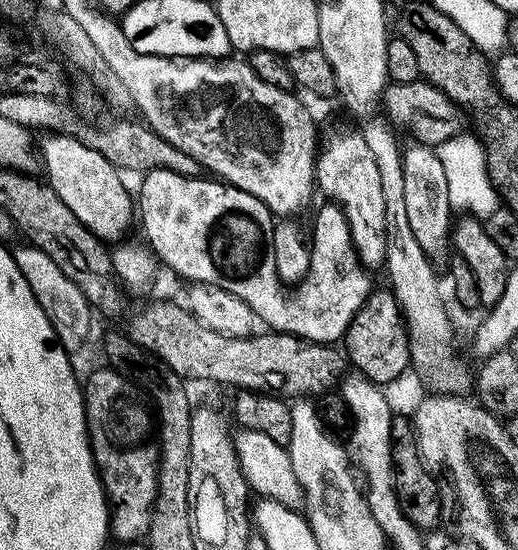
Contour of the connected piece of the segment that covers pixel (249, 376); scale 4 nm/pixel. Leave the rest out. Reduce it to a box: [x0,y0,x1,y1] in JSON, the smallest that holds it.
[127,300,343,398]

